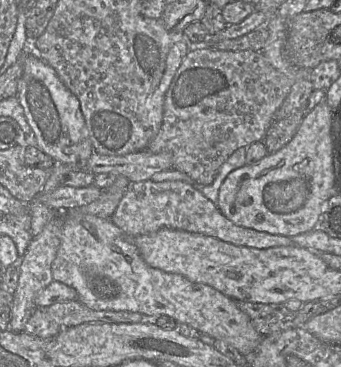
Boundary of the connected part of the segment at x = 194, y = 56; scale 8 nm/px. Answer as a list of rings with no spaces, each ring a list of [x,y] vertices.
[[[216,48],[191,49],[189,50],[186,57],[183,59],[180,67],[176,71],[176,74],[166,92],[161,128],[157,135],[150,141],[145,150],[150,151],[152,153],[170,153],[173,159],[172,169],[186,173],[198,183],[204,185],[211,184],[217,176],[222,164],[235,150],[240,147],[247,147],[251,143],[264,139],[267,129],[273,122],[273,115],[289,94],[294,82],[295,80],[290,79],[287,75],[274,68],[261,51],[223,51]]]

